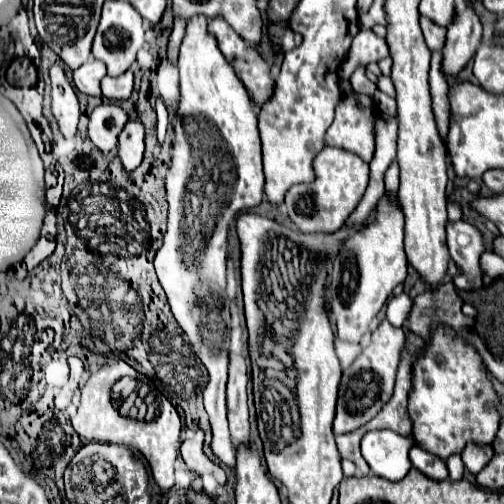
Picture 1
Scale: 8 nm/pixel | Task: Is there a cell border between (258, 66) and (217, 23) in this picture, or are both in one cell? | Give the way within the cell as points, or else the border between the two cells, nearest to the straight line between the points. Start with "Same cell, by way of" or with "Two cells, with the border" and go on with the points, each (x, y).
Same cell, by way of (239, 46)

